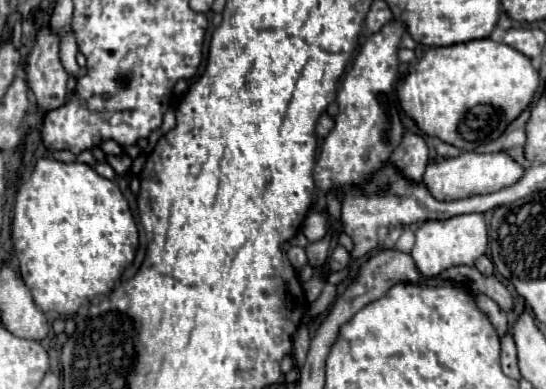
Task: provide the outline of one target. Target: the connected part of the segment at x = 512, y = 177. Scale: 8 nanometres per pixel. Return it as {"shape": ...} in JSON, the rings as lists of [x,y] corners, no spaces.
{"shape":[[[461,153],[453,159],[443,159],[439,163],[429,163],[423,175],[423,183],[429,187],[431,195],[439,201],[455,201],[473,195],[497,193],[505,187],[515,185],[525,175],[525,167],[519,165],[509,153]]]}

